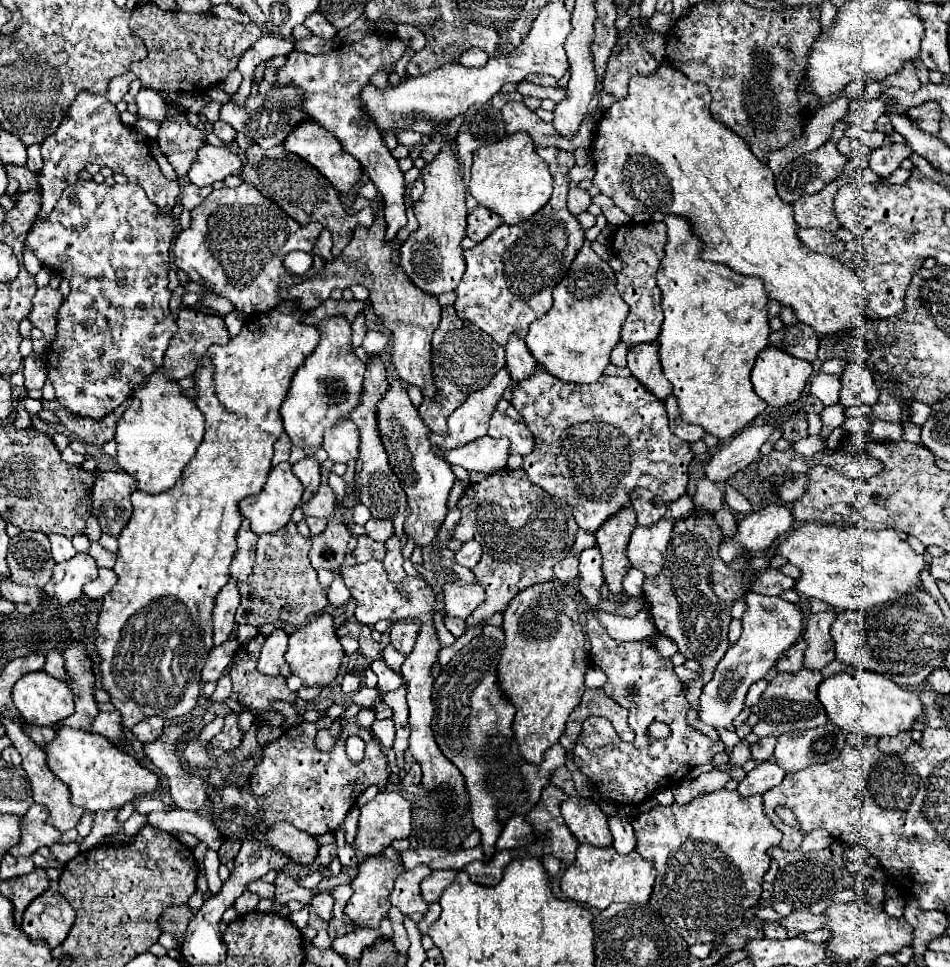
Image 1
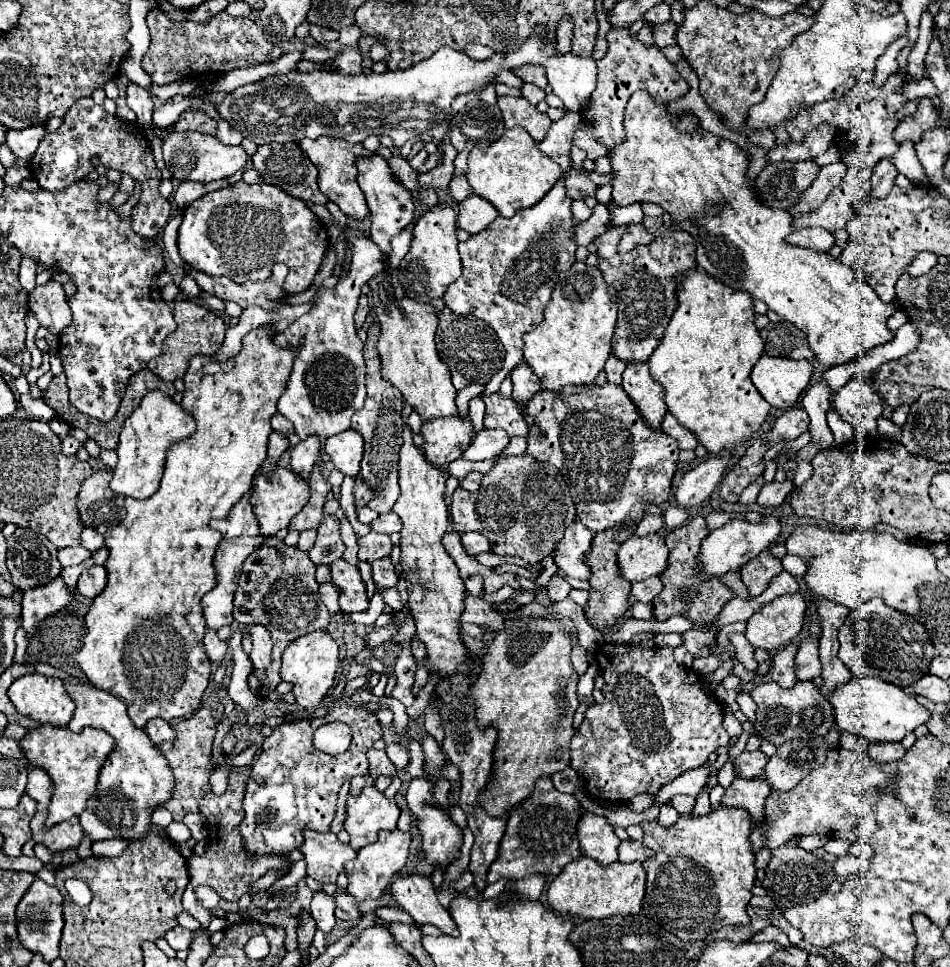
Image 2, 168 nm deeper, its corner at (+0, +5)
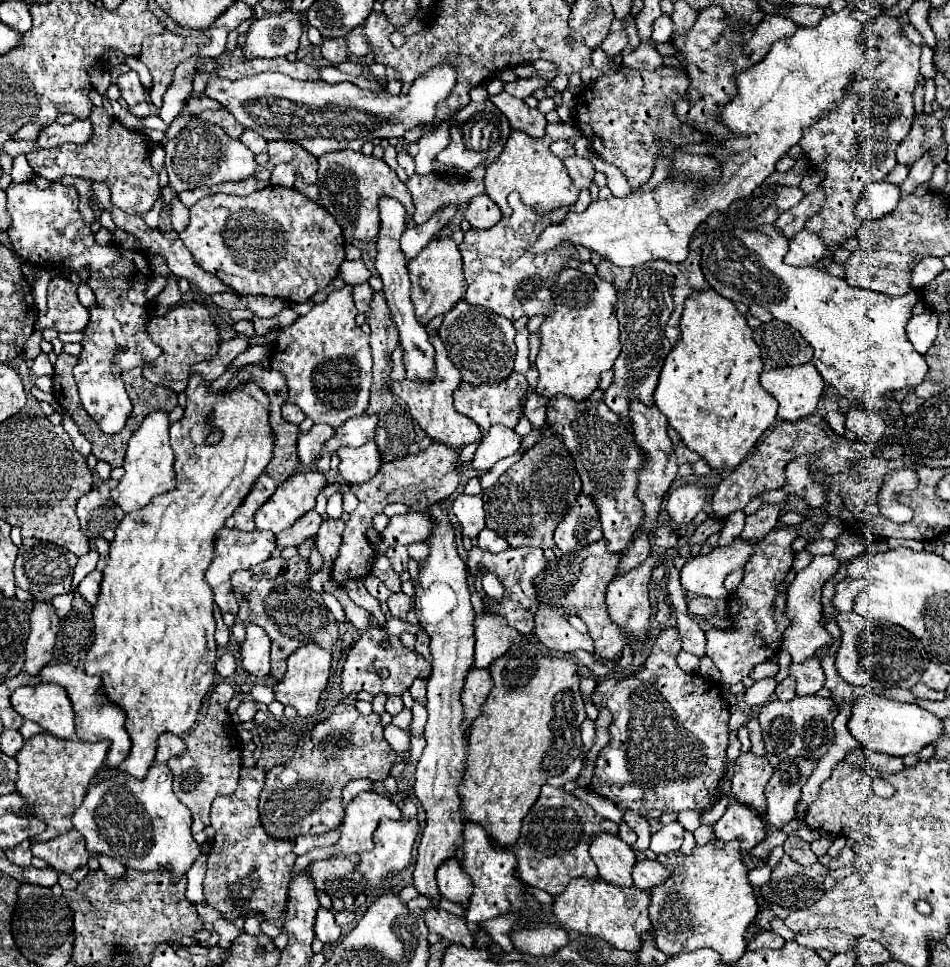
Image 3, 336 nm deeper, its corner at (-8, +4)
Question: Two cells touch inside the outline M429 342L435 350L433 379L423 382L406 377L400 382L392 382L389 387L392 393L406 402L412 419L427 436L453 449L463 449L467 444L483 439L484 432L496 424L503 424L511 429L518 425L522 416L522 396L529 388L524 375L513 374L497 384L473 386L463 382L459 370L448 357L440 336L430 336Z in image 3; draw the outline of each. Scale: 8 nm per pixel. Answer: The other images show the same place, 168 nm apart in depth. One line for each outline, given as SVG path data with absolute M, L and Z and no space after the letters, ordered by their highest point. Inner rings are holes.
M438 334L430 336L429 342L435 350L433 379L423 382L406 377L400 382L392 382L389 389L406 402L412 419L426 432L427 436L430 436L435 442L441 442L443 445L453 447L453 449L463 449L467 444L483 439L484 432L476 425L476 422L464 414L460 415L460 412L454 408L455 392L463 381L461 374L448 357L440 336Z
M509 375L503 382L473 386L468 382L461 382L459 389L455 392L454 408L456 411L471 418L476 422L481 431L487 432L490 427L496 424L503 424L508 428L515 428L522 416L522 396L526 394L529 384L524 375Z

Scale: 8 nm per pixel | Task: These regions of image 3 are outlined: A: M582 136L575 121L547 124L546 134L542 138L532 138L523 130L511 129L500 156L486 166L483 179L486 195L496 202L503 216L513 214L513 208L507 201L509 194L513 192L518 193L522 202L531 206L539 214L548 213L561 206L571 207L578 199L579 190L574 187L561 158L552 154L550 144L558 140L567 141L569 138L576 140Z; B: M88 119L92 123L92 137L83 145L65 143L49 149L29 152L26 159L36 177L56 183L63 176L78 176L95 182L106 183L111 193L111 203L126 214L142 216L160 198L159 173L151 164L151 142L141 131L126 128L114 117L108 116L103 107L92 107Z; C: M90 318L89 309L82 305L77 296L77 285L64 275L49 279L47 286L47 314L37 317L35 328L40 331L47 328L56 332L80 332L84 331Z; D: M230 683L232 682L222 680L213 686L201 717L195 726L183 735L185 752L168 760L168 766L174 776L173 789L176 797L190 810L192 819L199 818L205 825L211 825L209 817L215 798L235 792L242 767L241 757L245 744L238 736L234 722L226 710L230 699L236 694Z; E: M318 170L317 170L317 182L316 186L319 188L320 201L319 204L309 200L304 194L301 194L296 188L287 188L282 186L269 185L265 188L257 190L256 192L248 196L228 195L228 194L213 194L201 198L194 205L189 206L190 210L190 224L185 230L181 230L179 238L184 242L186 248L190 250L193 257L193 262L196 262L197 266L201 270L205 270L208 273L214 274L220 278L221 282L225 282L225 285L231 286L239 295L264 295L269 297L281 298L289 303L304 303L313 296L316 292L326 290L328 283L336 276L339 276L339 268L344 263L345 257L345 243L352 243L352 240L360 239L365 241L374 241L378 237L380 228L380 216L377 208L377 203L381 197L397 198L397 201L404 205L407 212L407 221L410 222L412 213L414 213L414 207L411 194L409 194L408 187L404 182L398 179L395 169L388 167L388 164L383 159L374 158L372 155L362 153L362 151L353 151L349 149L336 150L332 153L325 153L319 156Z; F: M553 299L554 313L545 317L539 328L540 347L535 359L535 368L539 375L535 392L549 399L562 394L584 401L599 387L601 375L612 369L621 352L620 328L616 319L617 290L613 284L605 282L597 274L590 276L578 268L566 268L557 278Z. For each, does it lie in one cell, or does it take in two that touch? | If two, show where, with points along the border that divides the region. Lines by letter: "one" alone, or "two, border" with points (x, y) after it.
A: one
B: one
C: one
D: one
E: two, border (318, 204), (339, 225), (345, 242)
F: one

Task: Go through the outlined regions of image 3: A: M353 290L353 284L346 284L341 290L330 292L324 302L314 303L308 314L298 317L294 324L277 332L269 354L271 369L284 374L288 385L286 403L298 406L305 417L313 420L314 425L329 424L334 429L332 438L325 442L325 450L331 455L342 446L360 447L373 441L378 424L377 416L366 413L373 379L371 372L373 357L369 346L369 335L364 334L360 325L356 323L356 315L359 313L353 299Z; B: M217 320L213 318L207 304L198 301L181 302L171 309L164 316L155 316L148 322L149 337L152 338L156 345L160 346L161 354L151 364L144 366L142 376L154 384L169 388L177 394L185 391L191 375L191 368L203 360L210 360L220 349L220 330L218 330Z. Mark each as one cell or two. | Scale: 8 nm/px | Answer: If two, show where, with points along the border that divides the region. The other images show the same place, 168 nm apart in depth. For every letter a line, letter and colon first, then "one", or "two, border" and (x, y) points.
A: two, border (365, 413), (349, 417), (334, 431)
B: one

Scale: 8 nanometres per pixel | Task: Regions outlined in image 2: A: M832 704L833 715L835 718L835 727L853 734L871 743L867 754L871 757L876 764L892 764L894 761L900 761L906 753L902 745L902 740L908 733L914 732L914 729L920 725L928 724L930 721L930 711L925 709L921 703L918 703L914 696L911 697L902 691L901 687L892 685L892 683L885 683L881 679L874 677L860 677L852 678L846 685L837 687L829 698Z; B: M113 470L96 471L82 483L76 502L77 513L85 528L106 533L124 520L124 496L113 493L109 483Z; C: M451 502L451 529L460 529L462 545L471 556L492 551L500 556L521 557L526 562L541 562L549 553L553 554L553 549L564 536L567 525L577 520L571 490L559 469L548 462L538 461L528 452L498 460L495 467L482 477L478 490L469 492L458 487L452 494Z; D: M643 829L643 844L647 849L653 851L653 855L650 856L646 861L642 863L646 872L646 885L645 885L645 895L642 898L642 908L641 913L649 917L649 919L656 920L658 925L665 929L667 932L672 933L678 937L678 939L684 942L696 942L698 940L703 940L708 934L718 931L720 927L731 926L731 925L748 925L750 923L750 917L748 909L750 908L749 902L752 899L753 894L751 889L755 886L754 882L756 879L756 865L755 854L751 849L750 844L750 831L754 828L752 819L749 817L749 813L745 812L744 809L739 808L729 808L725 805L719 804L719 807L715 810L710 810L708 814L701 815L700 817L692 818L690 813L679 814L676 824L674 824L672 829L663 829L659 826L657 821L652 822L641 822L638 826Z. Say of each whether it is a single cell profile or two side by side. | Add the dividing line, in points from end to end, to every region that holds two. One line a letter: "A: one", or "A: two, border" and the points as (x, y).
A: two, border (900, 742), (888, 743), (884, 741), (871, 744)
B: one
C: two, border (462, 533), (464, 531), (481, 532), (490, 541), (491, 550)
D: one

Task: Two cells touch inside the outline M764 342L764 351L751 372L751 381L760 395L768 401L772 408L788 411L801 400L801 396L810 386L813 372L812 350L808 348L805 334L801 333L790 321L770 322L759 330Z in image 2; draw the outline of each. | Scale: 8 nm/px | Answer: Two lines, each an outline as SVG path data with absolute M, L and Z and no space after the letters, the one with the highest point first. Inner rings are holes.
M790 321L770 322L759 330L764 342L763 354L770 357L800 360L815 360L812 350L808 348L805 334L801 333Z
M762 354L751 372L751 381L772 408L788 411L810 386L813 362Z

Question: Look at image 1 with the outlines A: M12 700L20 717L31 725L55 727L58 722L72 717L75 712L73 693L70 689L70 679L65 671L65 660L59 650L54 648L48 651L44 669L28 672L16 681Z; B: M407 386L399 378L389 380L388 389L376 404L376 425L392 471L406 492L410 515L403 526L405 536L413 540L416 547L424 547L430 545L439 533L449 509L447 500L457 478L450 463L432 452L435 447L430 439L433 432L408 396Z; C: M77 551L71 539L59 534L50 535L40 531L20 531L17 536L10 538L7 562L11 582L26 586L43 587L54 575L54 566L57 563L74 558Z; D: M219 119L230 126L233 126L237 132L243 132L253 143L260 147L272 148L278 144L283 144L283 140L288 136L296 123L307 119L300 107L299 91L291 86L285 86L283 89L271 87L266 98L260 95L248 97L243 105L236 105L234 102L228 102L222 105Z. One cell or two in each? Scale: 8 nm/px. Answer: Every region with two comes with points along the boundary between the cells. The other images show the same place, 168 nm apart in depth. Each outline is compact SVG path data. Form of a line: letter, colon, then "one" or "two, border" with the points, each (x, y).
A: two, border (42, 669), (55, 677), (63, 679), (69, 685)
B: one
C: two, border (48, 535), (50, 553), (57, 562)
D: one

